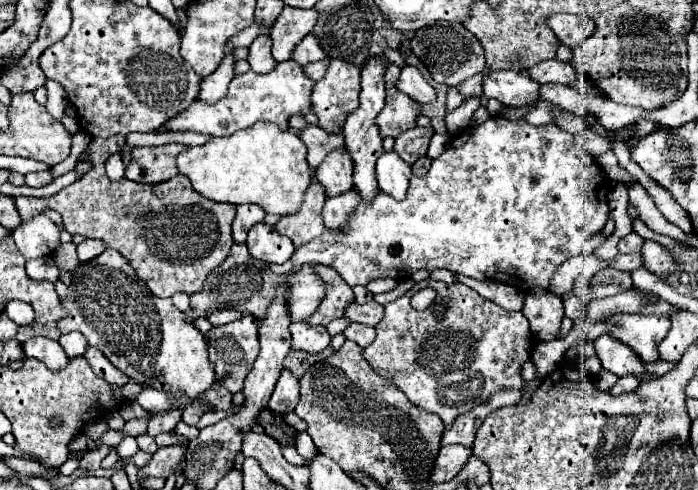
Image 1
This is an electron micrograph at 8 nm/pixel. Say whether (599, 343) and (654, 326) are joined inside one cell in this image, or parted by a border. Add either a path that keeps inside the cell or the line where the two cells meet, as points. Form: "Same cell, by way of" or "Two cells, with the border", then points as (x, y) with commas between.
Two cells, with the border (606, 334), (611, 335), (614, 339), (628, 346), (643, 362)

